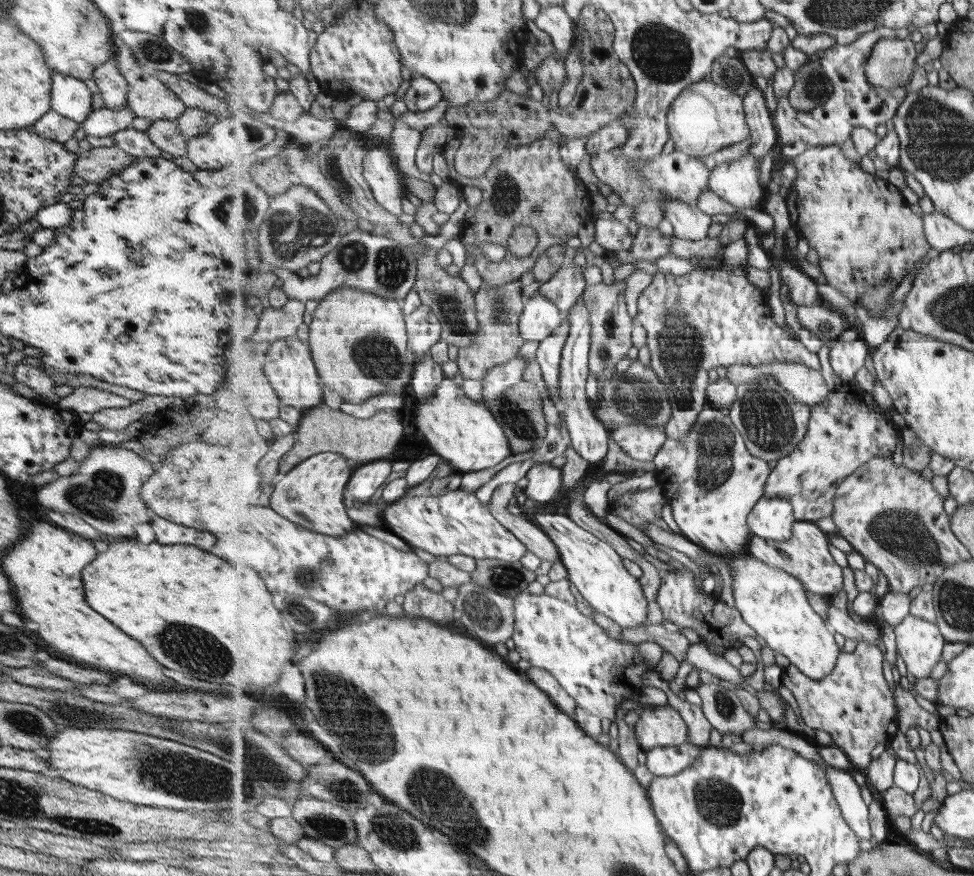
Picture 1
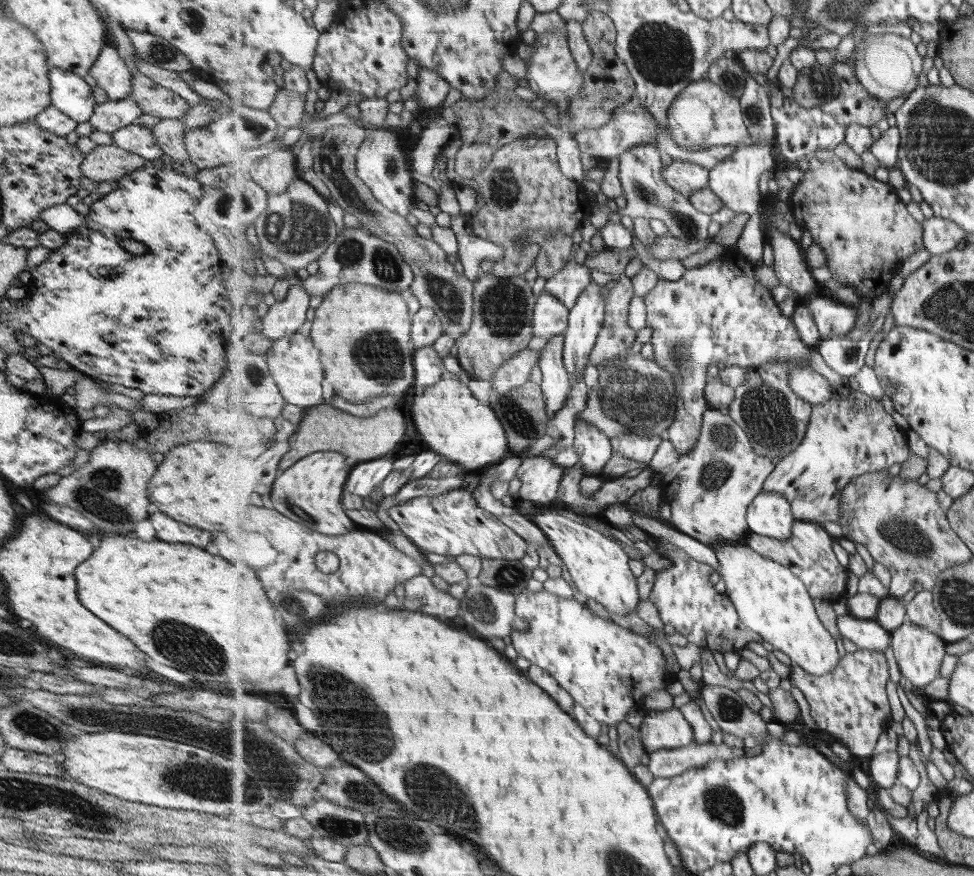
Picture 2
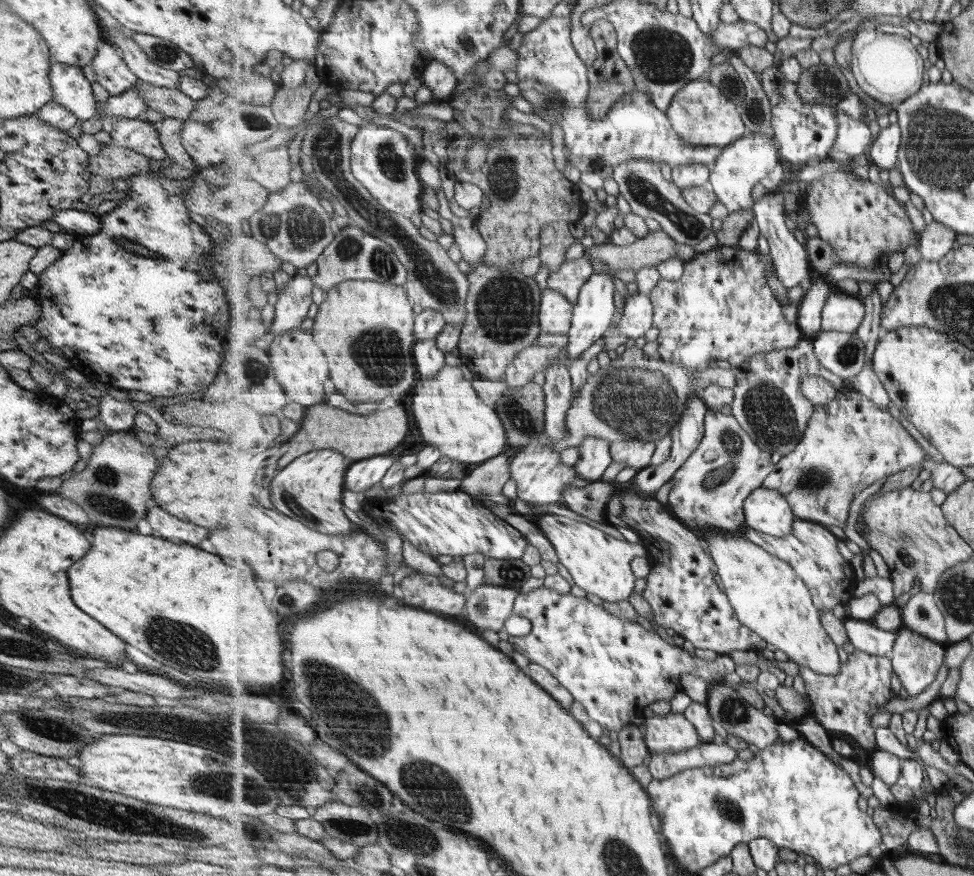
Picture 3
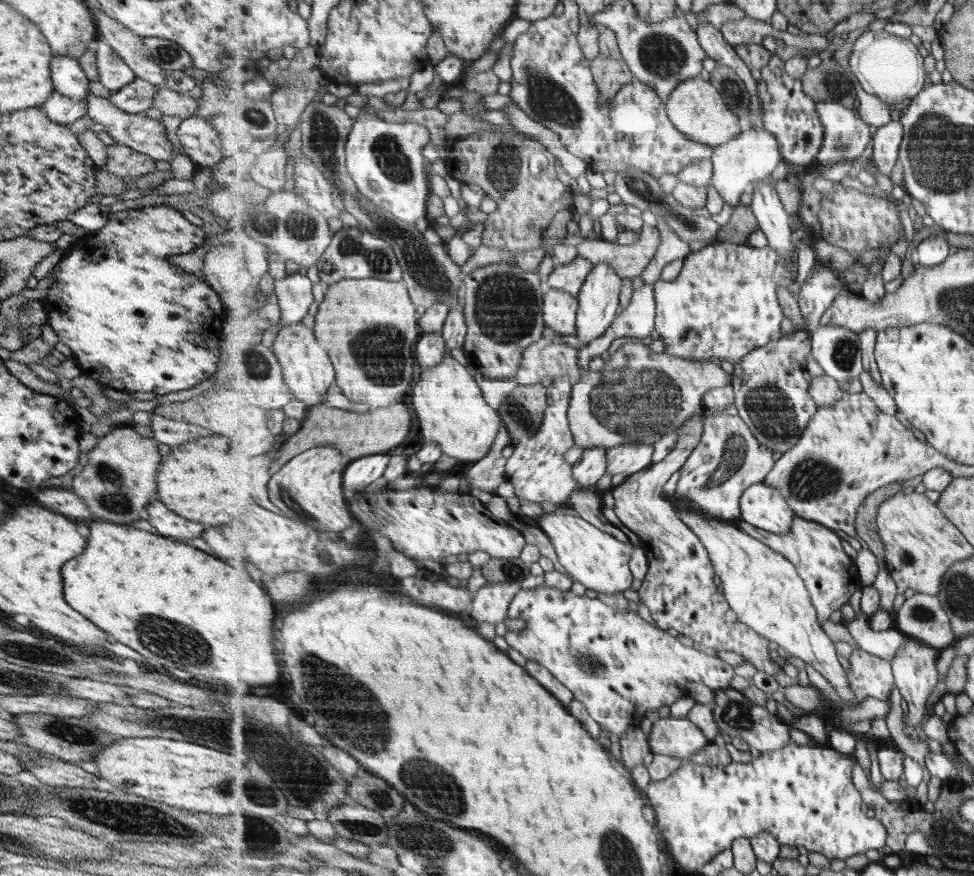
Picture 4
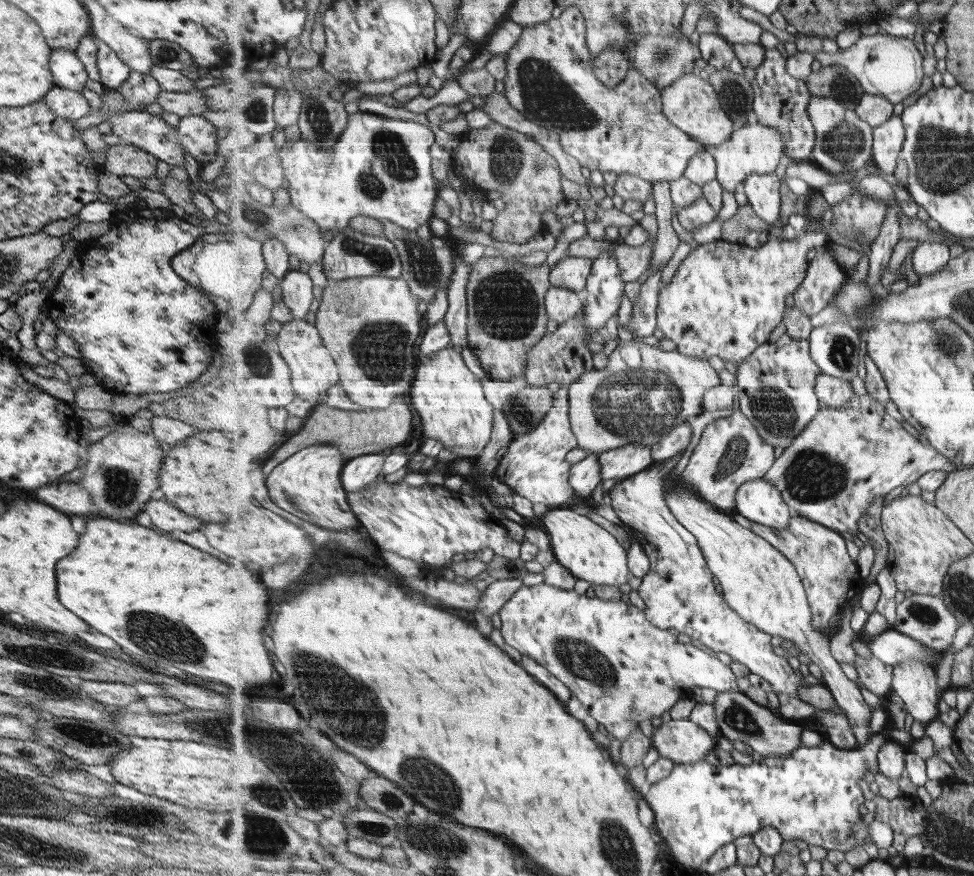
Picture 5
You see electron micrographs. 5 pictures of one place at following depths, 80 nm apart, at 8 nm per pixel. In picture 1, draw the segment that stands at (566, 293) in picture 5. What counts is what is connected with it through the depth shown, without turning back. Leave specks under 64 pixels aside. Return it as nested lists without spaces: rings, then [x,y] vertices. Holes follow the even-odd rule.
[[[538,292],[526,302],[521,323],[519,323],[521,338],[540,343],[563,325],[565,316],[566,314],[555,302]]]

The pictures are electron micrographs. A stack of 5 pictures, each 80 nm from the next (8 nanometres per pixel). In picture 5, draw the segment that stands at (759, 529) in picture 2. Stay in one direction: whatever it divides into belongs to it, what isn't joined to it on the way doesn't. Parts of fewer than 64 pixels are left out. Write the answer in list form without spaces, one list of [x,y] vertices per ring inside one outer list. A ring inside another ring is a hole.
[[[768,480],[745,482],[736,494],[736,510],[749,520],[784,529],[794,515],[782,492]]]

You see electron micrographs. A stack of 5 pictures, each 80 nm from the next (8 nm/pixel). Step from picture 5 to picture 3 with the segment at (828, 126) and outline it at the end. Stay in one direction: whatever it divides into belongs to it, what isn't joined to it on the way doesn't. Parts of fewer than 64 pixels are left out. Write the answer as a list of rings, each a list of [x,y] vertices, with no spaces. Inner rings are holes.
[[[844,111],[838,114],[838,118],[839,132],[833,149],[850,154],[852,157],[865,154],[872,146],[873,132],[869,130],[869,126],[859,122],[859,120],[855,120]]]

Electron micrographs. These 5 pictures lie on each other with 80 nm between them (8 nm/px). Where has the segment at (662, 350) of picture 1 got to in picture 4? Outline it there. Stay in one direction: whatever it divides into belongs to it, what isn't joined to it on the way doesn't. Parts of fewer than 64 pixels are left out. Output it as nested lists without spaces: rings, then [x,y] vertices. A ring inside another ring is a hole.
[[[714,241],[698,251],[693,251],[685,258],[682,272],[673,282],[659,279],[654,284],[657,303],[655,328],[660,333],[660,340],[665,344],[664,353],[683,360],[697,361],[701,365],[709,363],[711,358],[718,358],[736,366],[753,353],[753,350],[785,338],[781,334],[785,314],[779,304],[777,288],[793,286],[793,280],[799,278],[799,252],[801,248],[795,245],[792,258],[794,263],[790,267],[785,264],[782,254],[770,244],[756,248]],[[703,408],[680,426],[677,446],[663,462],[629,476],[618,486],[611,488],[615,500],[613,509],[622,524],[639,537],[650,560],[649,572],[637,592],[648,607],[656,626],[663,630],[674,628],[695,643],[715,651],[727,650],[740,654],[746,662],[774,677],[782,668],[773,662],[769,654],[770,640],[740,621],[727,602],[724,591],[719,592],[719,586],[715,582],[716,569],[704,542],[680,517],[674,503],[669,502],[663,493],[665,484],[675,472],[680,472],[701,442],[704,433],[704,423],[701,423],[700,415],[702,413]]]

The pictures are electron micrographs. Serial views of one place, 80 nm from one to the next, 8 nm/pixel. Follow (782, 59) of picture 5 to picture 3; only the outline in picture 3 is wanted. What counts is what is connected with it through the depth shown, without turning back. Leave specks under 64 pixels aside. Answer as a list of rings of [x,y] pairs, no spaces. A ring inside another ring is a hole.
[[[776,61],[772,67],[762,73],[761,81],[772,106],[772,137],[780,156],[791,163],[805,165],[809,163],[809,160],[827,156],[833,150],[839,132],[838,114],[844,111],[861,122],[865,116],[865,110],[867,110],[867,106],[861,102],[861,98],[846,88],[844,88],[845,97],[838,104],[806,103],[797,92],[795,83],[786,79],[780,61]]]

